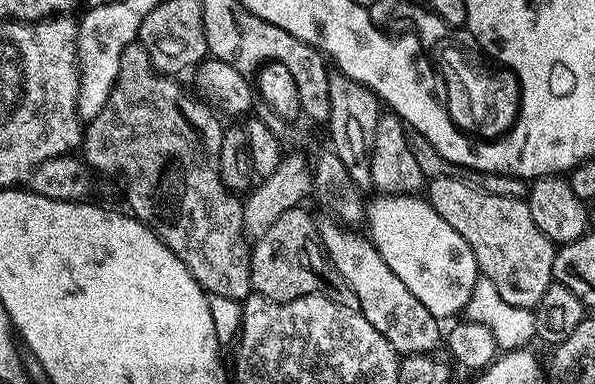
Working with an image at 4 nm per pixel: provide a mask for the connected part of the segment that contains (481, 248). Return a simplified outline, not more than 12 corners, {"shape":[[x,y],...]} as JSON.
{"shape":[[432,177],[425,200],[505,303],[531,309],[556,246],[526,200]]}

